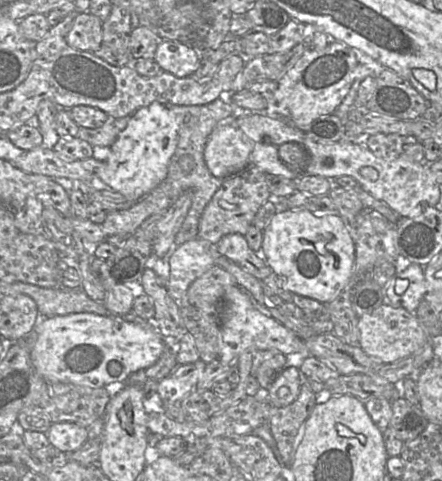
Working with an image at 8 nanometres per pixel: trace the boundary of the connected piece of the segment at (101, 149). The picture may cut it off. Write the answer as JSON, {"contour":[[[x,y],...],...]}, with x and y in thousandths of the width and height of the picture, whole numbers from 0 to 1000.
{"contour":[[[244,243],[240,254],[224,266],[181,266],[174,285],[208,301],[215,310],[210,326],[219,335],[238,339],[240,328],[244,328],[244,310],[285,266],[294,243]]]}

